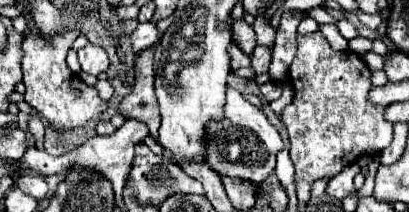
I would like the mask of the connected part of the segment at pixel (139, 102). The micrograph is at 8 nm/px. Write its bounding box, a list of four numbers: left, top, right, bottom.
[119,48,161,140]

